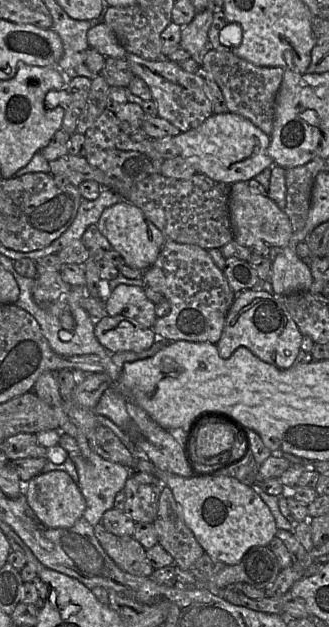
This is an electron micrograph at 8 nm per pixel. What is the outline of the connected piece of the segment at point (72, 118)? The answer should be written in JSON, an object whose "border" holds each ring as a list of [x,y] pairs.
{"border":[[[75,77],[66,81],[61,93],[51,91],[46,95],[46,107],[61,107],[64,110],[62,129],[69,135],[76,132],[76,125],[86,106],[90,87],[91,79]]]}

